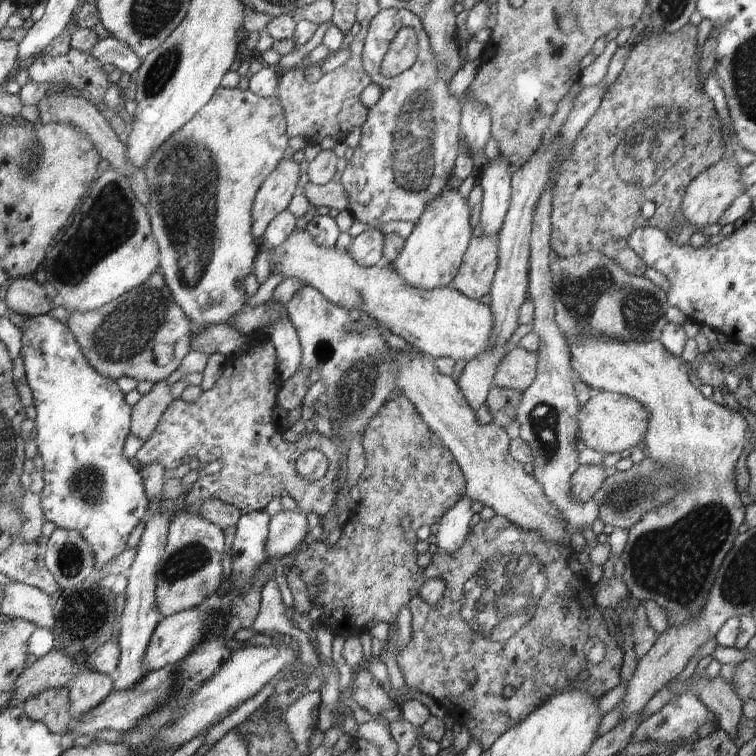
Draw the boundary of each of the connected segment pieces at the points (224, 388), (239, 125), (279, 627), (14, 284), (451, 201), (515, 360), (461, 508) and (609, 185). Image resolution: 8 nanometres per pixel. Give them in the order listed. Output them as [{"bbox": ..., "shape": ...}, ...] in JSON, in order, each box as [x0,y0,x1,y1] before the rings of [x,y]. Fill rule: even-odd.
[{"bbox":[133,341,341,518],"shape":[[[271,341],[266,344],[256,344],[242,355],[231,355],[226,359],[224,372],[218,378],[216,384],[210,390],[202,392],[196,403],[187,404],[181,399],[173,400],[162,414],[153,436],[150,436],[135,455],[133,462],[136,468],[148,467],[152,464],[160,464],[164,469],[175,469],[182,465],[185,456],[197,457],[202,465],[213,461],[222,460],[224,467],[220,472],[198,478],[194,486],[185,497],[184,510],[190,515],[200,516],[201,503],[209,499],[217,499],[230,504],[240,510],[241,515],[253,511],[264,511],[273,498],[290,496],[304,514],[308,511],[316,512],[320,518],[332,508],[335,499],[336,486],[338,484],[341,448],[335,439],[328,439],[318,432],[302,434],[302,438],[296,442],[286,442],[282,438],[282,432],[275,424],[273,409],[276,406],[278,390],[282,384],[280,374],[277,372],[276,352]],[[318,448],[327,459],[326,475],[318,481],[306,481],[295,470],[296,462],[304,452]]]},{"bbox":[144,87,288,327],"shape":[[[219,87],[212,99],[190,120],[176,135],[166,140],[160,149],[150,158],[145,165],[144,176],[151,196],[151,204],[147,209],[150,225],[152,226],[153,238],[159,246],[158,262],[161,276],[170,290],[172,299],[184,312],[184,315],[194,325],[206,327],[209,325],[219,325],[228,323],[235,315],[238,315],[246,305],[247,296],[244,290],[245,278],[253,273],[252,267],[258,254],[258,246],[254,243],[251,234],[251,207],[254,196],[262,185],[262,182],[278,167],[283,160],[284,153],[288,147],[288,136],[286,134],[285,111],[282,109],[276,96],[256,97],[251,91],[242,91],[236,87],[226,89]]]},{"bbox":[252,574,304,642],"shape":[[[274,574],[262,588],[260,612],[252,624],[252,633],[269,635],[272,632],[278,632],[288,639],[294,636],[295,642],[304,638],[304,632],[296,630],[296,627],[293,627],[291,620],[286,616],[287,608],[283,604]]]},{"bbox":[6,276,59,317],"shape":[[[33,276],[11,280],[6,287],[6,306],[23,317],[46,315],[59,304],[57,300],[48,301],[44,287],[38,284]]]},{"bbox":[391,186,473,291],"shape":[[[447,186],[443,192],[432,200],[424,210],[415,228],[405,239],[402,251],[391,264],[393,272],[411,288],[420,291],[432,291],[448,287],[456,277],[464,254],[473,238],[473,229],[469,224],[469,207],[458,190]]]},{"bbox":[493,347,537,392],"shape":[[[519,347],[513,348],[497,366],[493,384],[495,387],[524,392],[536,379],[537,367],[536,353]]]},{"bbox":[435,496,474,555],"shape":[[[465,496],[439,519],[440,528],[435,536],[441,552],[454,555],[466,543],[471,528],[470,520],[474,514],[470,509],[471,503]]]},{"bbox":[550,22,724,277],"shape":[[[689,22],[677,32],[665,33],[664,35],[646,34],[644,40],[629,52],[629,56],[625,61],[625,66],[617,80],[611,85],[611,88],[605,92],[605,96],[596,110],[596,113],[589,119],[585,128],[581,130],[580,135],[577,137],[574,149],[571,151],[560,168],[558,176],[555,178],[555,188],[553,189],[553,200],[551,203],[551,238],[550,246],[558,257],[572,257],[578,254],[585,254],[595,251],[604,254],[609,260],[612,260],[620,269],[630,276],[642,277],[647,270],[644,262],[632,251],[628,245],[629,237],[632,232],[643,227],[655,227],[662,230],[670,239],[674,240],[678,245],[686,245],[694,233],[693,227],[682,217],[681,203],[686,191],[686,188],[702,173],[705,172],[710,166],[717,164],[722,160],[724,153],[723,137],[721,134],[721,123],[717,118],[717,111],[713,106],[713,101],[699,88],[698,76],[698,62],[700,55],[696,55],[696,36],[698,26],[694,26]],[[628,182],[640,182],[640,184],[652,184],[648,188],[636,188],[636,186],[626,186]],[[646,202],[652,202],[656,207],[654,216],[649,220],[644,220],[642,216],[642,206]]]}]

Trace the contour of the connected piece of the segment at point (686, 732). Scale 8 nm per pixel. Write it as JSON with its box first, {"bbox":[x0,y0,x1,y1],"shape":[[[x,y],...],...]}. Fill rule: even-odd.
{"bbox":[632,693,718,743],"shape":[[[693,693],[672,697],[659,712],[644,720],[633,733],[632,741],[644,740],[656,743],[672,743],[690,739],[705,725],[718,722],[711,712]]]}

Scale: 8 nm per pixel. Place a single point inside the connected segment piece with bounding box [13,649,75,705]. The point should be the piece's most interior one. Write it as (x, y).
(54, 670)

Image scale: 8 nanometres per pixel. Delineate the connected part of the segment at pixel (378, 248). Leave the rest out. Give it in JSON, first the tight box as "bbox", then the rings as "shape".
{"bbox":[346,227,383,268],"shape":[[[374,227],[353,239],[346,249],[349,256],[358,266],[367,268],[383,263],[383,234]]]}

